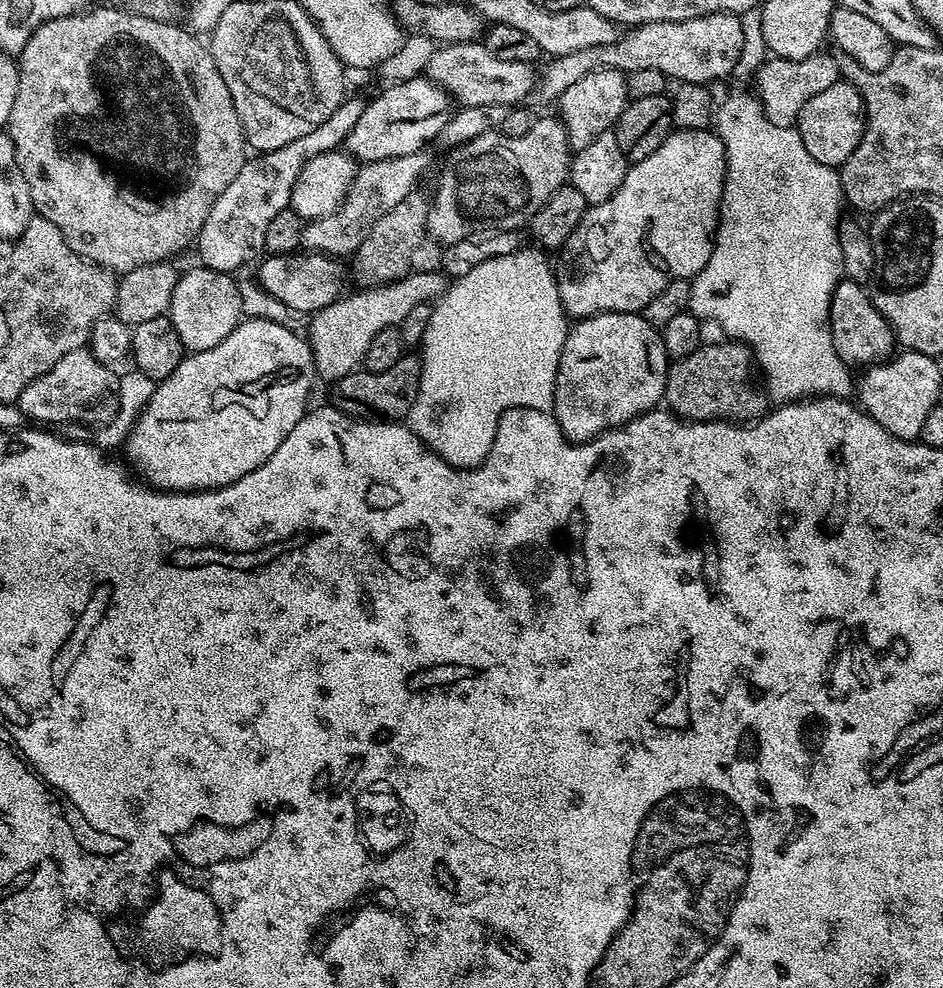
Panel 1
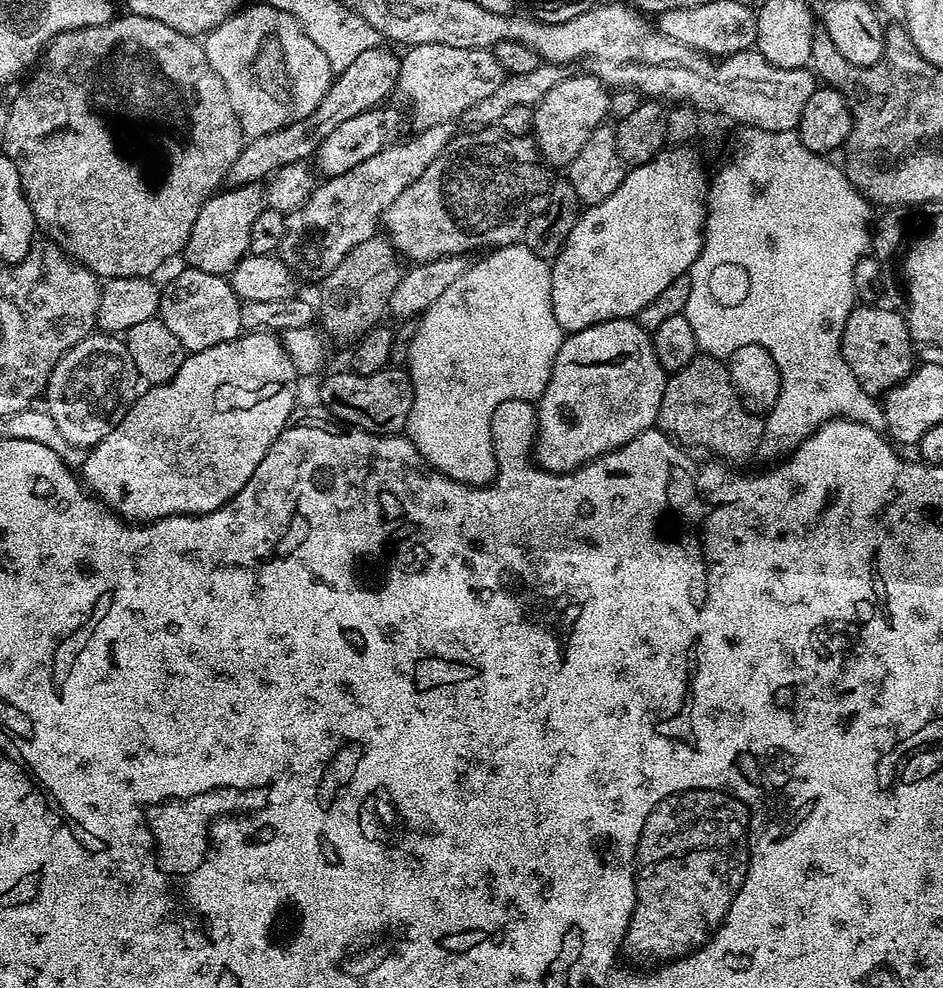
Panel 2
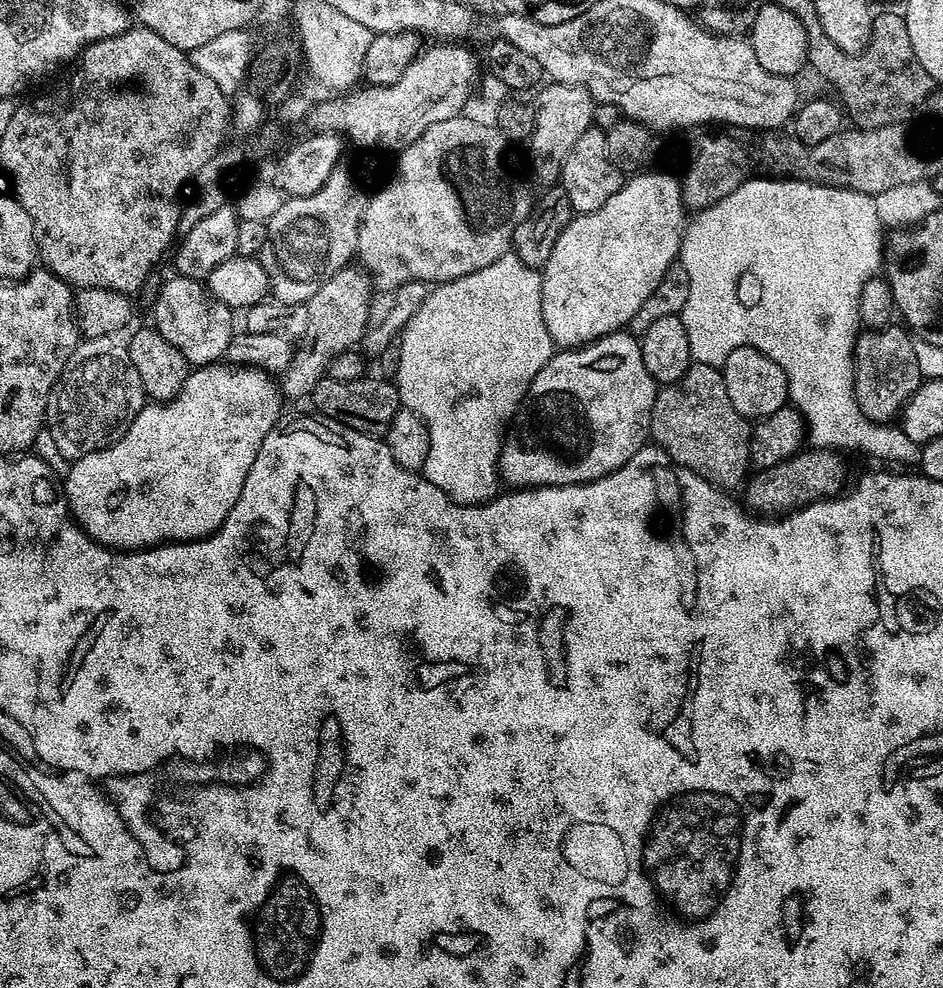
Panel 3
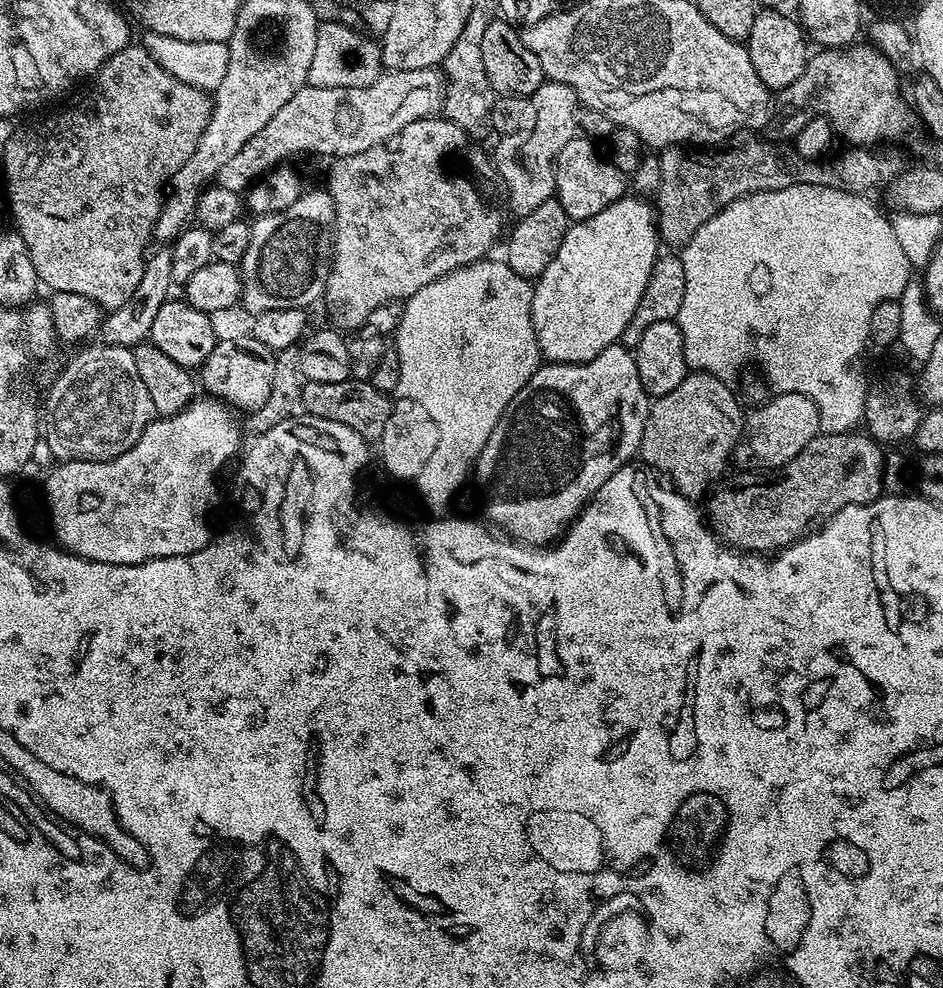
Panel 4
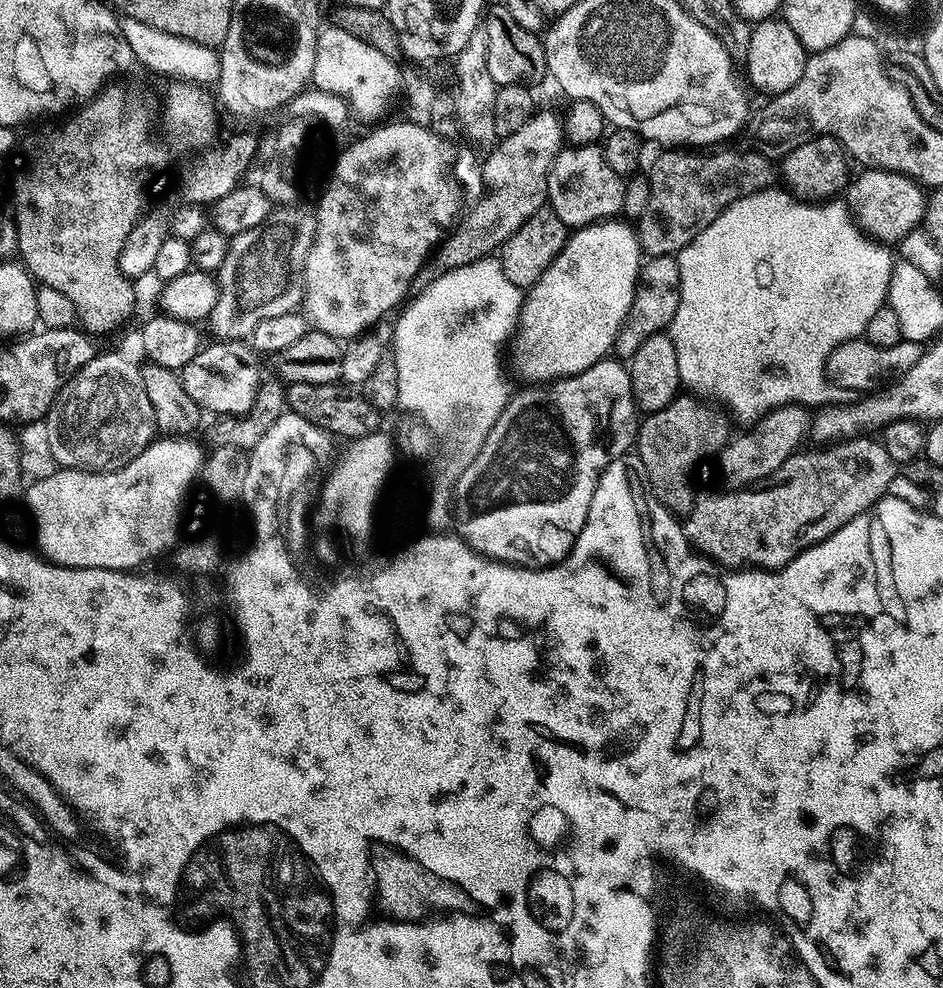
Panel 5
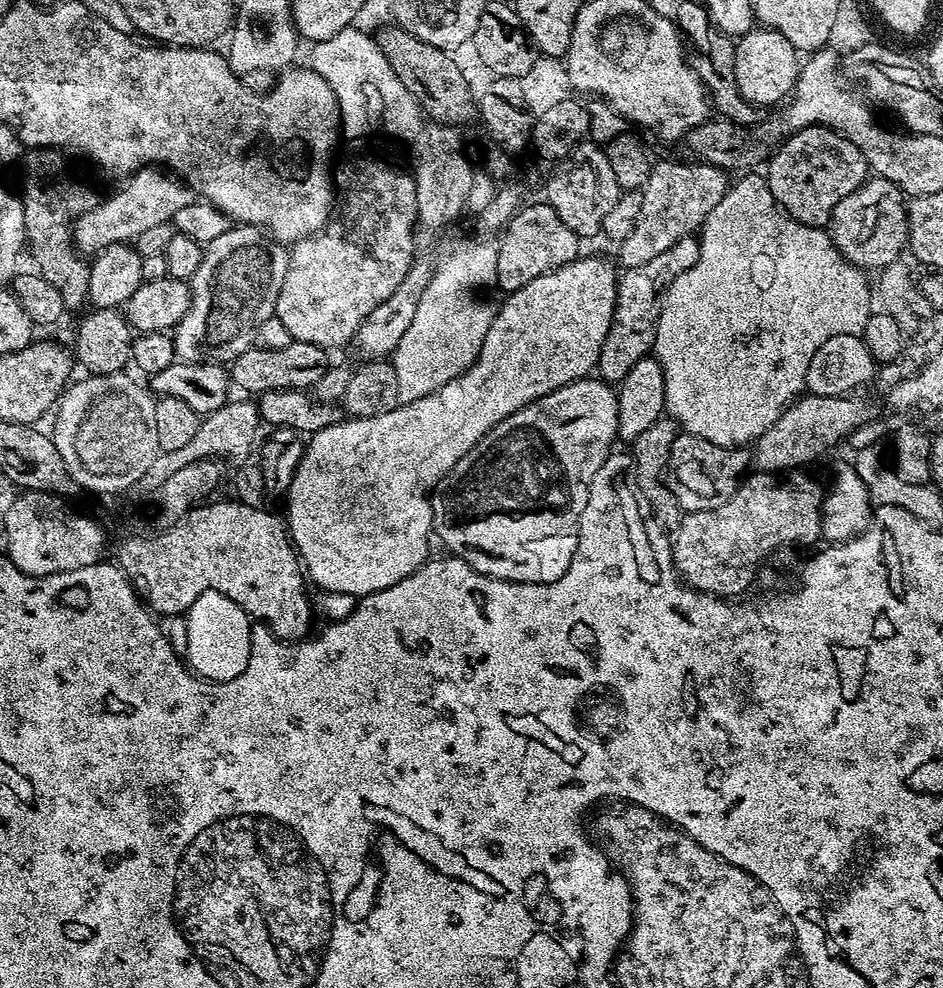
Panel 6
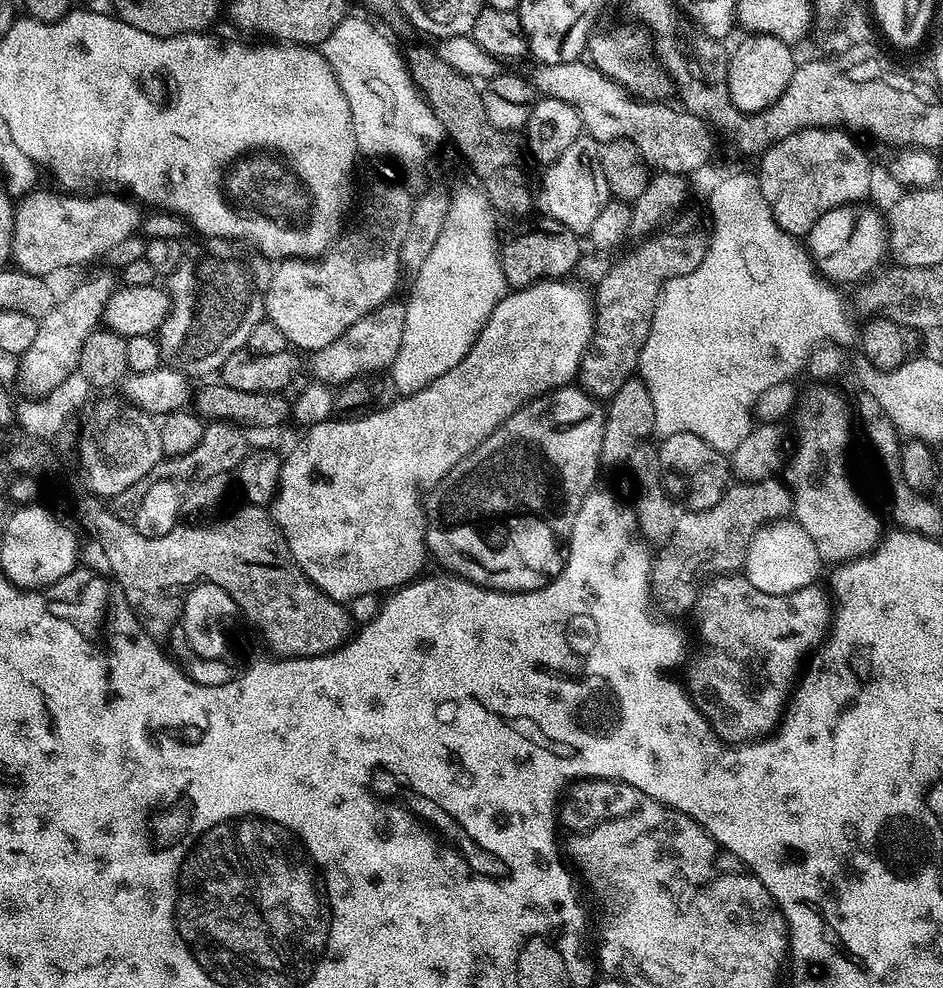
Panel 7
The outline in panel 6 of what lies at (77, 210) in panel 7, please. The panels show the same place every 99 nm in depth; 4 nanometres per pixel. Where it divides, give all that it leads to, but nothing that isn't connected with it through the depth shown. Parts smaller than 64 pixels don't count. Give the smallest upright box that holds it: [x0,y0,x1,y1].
[74,166,194,254]

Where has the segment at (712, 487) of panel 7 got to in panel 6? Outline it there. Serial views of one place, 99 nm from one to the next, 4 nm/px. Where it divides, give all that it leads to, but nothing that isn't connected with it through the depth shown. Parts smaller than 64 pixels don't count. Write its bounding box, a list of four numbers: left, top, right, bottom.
[665,432,750,514]

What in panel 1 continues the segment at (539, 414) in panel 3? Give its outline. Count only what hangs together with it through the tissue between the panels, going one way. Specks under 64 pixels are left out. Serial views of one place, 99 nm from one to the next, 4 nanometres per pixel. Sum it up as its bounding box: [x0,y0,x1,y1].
[552,312,670,442]

